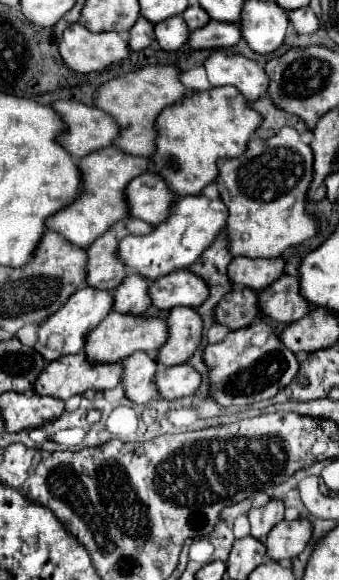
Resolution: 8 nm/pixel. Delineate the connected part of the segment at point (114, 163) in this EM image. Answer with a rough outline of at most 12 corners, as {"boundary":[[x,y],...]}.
{"boundary":[[117,147],[79,159],[85,191],[47,227],[87,249],[129,217],[145,157]]}

